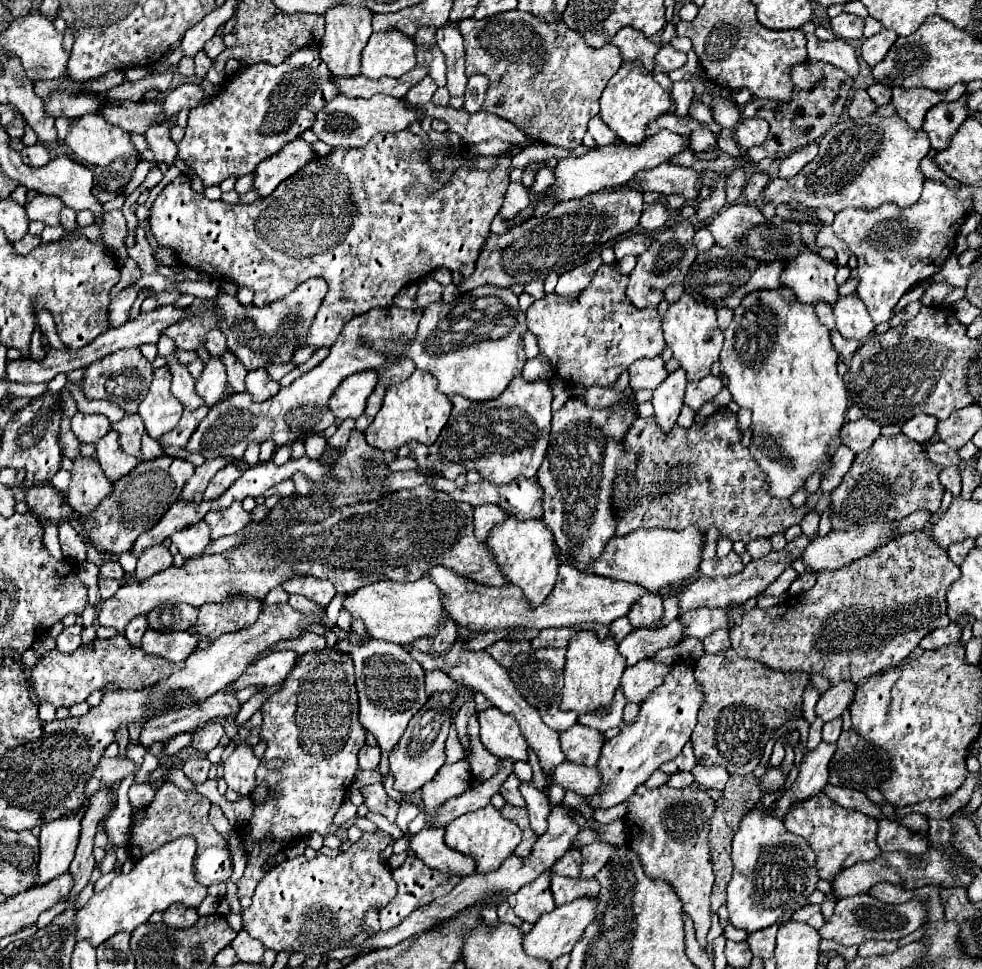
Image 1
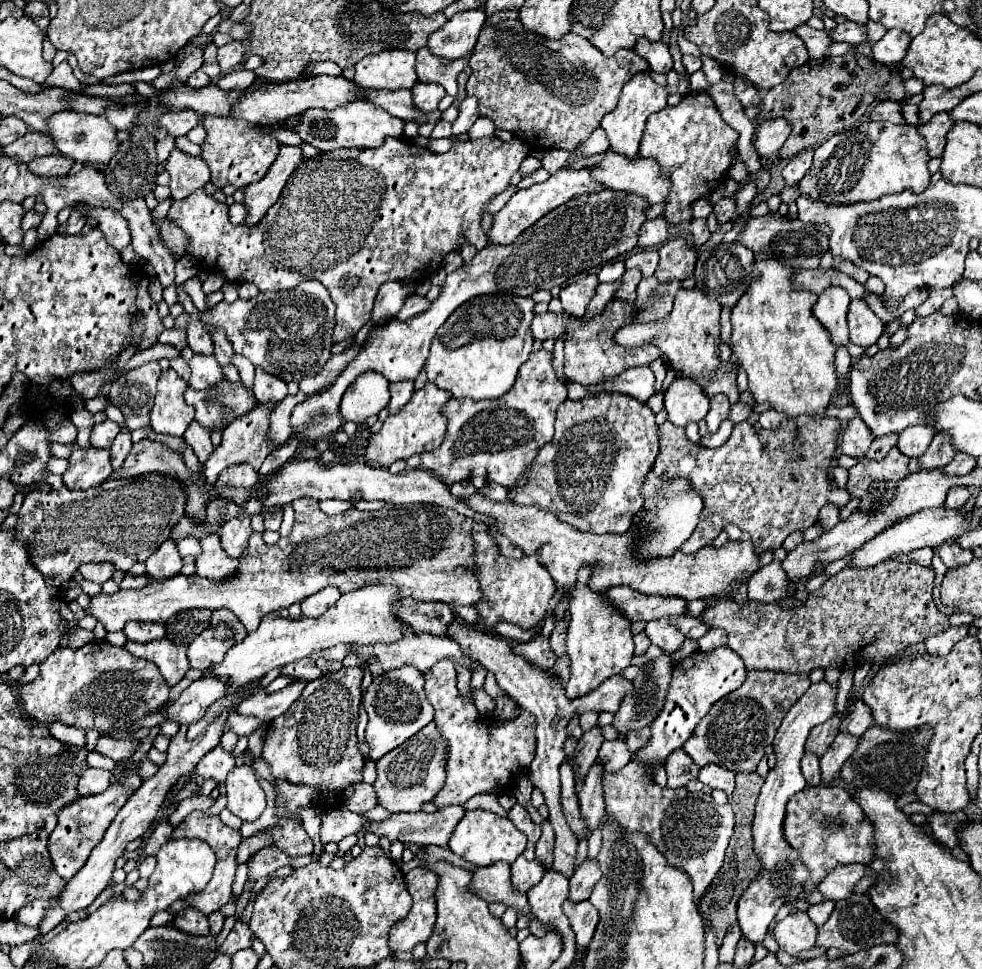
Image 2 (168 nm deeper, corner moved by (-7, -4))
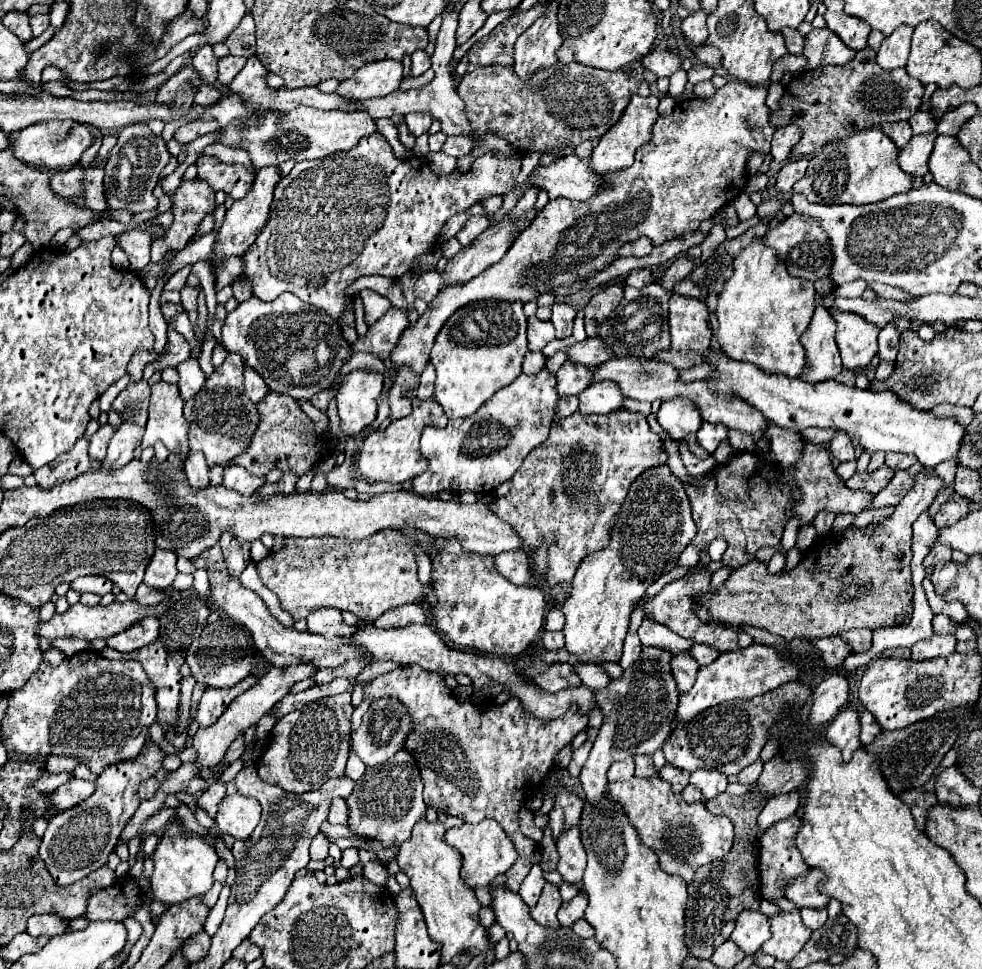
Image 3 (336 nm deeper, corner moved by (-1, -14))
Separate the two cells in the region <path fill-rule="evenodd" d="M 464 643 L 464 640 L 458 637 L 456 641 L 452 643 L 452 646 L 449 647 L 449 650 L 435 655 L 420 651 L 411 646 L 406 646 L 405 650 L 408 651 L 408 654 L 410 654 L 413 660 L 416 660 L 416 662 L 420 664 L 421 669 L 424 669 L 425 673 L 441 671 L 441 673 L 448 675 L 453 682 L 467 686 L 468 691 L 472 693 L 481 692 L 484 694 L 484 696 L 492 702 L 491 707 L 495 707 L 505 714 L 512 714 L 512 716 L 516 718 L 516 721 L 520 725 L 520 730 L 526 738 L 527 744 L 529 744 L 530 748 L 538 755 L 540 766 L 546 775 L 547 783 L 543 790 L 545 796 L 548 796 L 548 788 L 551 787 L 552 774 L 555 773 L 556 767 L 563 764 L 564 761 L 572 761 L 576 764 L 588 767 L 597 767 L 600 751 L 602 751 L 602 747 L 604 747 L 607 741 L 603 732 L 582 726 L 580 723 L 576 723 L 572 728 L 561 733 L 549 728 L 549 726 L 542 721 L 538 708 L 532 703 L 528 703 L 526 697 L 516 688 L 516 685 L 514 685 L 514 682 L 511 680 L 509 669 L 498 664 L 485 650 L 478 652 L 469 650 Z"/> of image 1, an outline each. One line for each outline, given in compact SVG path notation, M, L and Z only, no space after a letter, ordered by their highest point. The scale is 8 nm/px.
M458 637L456 641L452 643L452 646L449 647L449 650L435 655L420 651L411 646L406 646L405 650L408 651L408 654L410 654L413 660L416 660L416 662L420 664L421 669L424 669L425 673L441 671L441 673L448 675L453 682L467 686L468 691L472 693L481 692L484 694L484 696L492 702L491 707L495 707L505 714L512 714L512 716L516 718L516 721L520 725L520 730L526 738L527 744L529 744L530 748L538 755L540 766L547 779L543 791L545 796L548 796L548 788L551 787L552 774L555 773L557 766L560 766L560 764L566 761L563 750L561 749L559 732L549 728L549 726L542 721L538 708L526 701L526 697L521 694L518 688L516 688L516 685L514 685L514 682L512 682L509 669L498 664L485 650L478 652L469 650L464 643L464 640Z
M580 723L559 733L559 740L566 761L588 767L597 767L600 751L607 741L603 732Z

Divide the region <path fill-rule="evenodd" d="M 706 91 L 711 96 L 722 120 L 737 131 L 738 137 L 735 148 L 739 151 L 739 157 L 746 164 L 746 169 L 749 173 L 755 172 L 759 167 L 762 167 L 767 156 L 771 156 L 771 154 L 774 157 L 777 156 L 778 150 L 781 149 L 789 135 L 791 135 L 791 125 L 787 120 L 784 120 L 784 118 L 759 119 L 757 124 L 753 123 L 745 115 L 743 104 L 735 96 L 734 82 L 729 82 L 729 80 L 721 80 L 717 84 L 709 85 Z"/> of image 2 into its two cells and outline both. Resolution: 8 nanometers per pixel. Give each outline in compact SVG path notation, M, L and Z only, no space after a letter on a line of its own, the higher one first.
M721 80L717 84L709 85L706 89L711 96L722 120L737 131L736 149L740 159L746 164L747 171L755 172L764 165L753 145L756 134L756 123L745 115L745 108L735 96L734 82Z
M784 118L759 119L753 141L755 151L763 161L766 161L765 158L771 154L775 157L789 135L791 135L791 125Z

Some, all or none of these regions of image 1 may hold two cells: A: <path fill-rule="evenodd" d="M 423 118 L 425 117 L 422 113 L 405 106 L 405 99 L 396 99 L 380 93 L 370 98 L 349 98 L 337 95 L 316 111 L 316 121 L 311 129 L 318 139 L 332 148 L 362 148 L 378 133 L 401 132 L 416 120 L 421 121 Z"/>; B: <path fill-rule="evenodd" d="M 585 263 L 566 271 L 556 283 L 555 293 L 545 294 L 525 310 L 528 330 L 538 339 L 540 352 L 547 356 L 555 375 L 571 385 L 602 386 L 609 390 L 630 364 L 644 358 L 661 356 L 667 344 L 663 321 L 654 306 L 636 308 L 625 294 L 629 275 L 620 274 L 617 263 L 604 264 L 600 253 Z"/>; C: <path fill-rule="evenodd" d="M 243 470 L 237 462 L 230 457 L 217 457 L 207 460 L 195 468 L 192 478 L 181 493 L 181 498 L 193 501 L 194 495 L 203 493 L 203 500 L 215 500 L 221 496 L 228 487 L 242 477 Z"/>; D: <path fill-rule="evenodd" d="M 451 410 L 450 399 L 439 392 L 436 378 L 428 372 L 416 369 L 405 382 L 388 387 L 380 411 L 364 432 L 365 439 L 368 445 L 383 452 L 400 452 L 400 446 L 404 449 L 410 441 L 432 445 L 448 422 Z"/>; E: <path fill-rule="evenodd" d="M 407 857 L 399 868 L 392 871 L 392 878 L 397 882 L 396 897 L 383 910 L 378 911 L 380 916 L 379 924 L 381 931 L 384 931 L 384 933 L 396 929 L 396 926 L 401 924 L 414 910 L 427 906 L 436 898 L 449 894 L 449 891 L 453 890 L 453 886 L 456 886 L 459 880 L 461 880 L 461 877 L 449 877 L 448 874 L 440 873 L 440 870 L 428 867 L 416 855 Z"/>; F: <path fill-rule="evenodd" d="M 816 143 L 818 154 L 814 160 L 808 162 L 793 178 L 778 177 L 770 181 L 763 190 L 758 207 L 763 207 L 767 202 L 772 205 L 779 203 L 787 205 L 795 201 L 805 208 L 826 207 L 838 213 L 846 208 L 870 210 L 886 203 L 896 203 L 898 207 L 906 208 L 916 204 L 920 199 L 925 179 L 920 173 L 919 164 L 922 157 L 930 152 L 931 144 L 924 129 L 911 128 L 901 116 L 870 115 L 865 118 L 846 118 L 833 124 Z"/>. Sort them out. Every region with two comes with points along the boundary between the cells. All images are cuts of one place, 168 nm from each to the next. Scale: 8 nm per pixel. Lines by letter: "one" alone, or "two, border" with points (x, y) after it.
A: one
B: two, border (603, 263), (595, 270), (588, 285), (576, 297), (561, 296), (554, 293)
C: two, border (235, 462), (227, 463), (222, 467), (209, 480), (203, 493)
D: one
E: one
F: one

